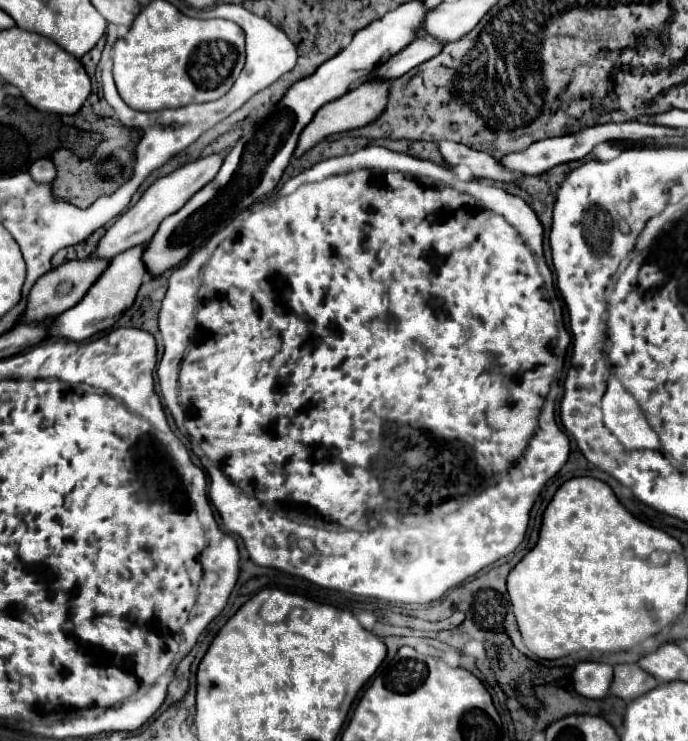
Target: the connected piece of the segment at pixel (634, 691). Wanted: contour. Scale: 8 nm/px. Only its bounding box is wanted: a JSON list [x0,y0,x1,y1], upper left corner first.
[609,664,659,700]

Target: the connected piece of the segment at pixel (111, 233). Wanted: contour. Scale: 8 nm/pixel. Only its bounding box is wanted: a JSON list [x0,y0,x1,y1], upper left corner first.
[95,154,223,258]

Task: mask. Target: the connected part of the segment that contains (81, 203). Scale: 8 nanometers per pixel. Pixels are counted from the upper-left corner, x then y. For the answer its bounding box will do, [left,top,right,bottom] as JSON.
[51,108,141,208]

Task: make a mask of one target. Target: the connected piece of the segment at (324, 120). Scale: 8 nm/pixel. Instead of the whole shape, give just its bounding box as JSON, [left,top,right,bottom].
[295,80,387,156]

